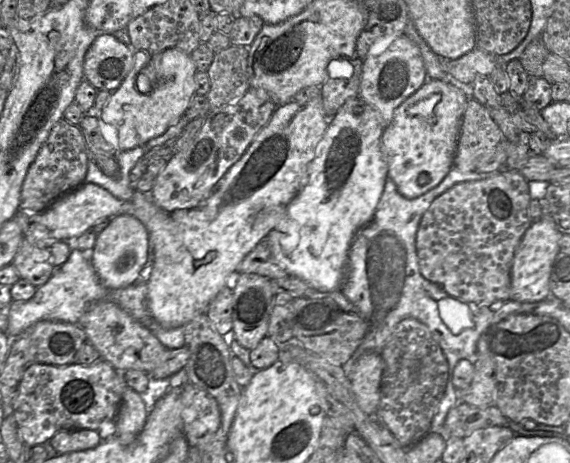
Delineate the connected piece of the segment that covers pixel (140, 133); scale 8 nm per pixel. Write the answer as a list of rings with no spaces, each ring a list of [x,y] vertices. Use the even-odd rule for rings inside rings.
[[[169,48],[160,53],[150,54],[144,50],[136,50],[133,55],[133,66],[119,88],[112,92],[107,104],[102,109],[99,128],[104,139],[114,147],[116,152],[123,152],[138,146],[143,146],[152,138],[163,134],[170,125],[175,123],[185,114],[195,92],[196,66],[190,56],[179,49]],[[149,63],[153,64],[156,81],[152,84],[149,93],[140,93],[136,88],[136,81],[142,69]]]

